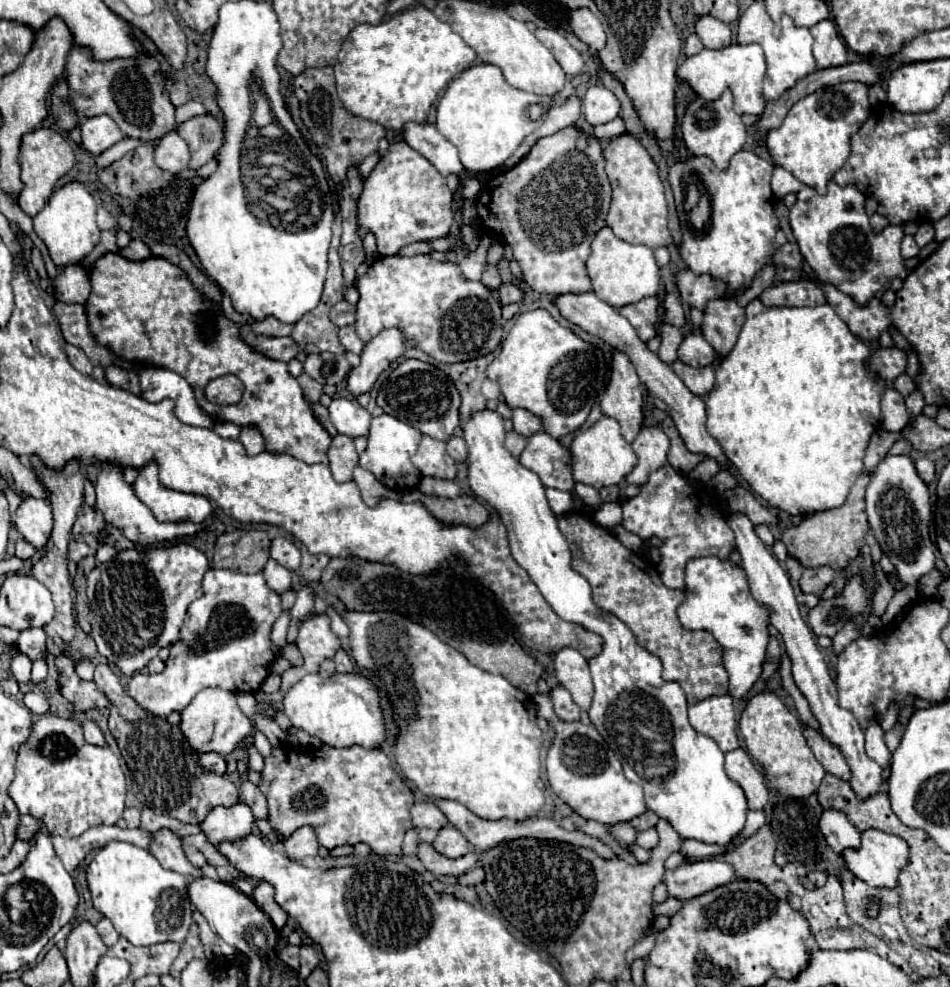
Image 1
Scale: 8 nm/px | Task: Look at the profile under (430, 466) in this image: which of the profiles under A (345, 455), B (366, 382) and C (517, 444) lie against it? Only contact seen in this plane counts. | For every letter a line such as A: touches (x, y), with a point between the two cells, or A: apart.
A: apart
B: apart
C: apart

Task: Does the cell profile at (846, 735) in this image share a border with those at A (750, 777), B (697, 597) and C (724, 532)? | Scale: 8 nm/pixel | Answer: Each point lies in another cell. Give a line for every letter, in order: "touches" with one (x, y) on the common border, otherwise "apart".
A: apart
B: touches (753, 595)
C: touches (733, 533)

